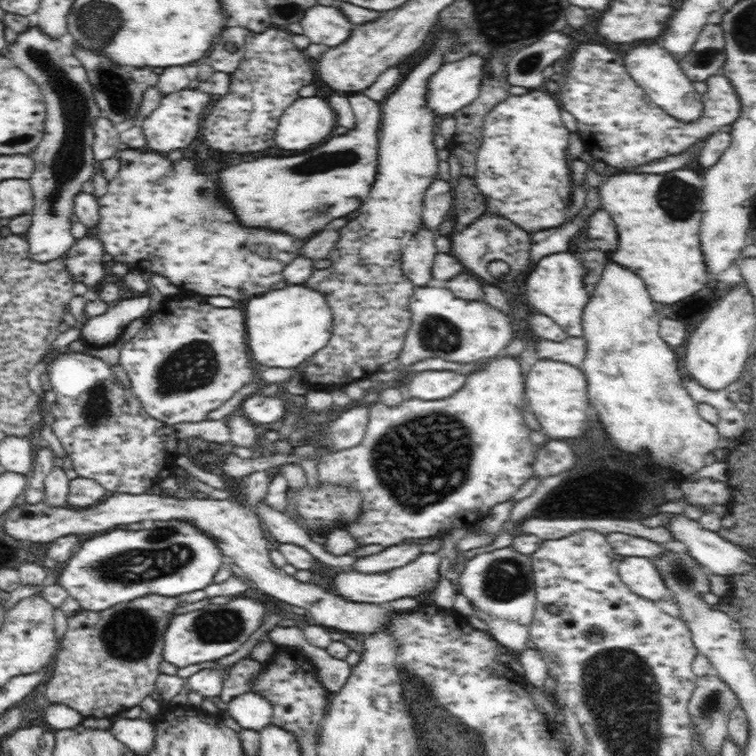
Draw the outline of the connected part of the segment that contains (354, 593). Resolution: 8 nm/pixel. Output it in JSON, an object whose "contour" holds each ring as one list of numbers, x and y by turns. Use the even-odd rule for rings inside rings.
{"contour":[[422,553,414,561,400,568,392,568,386,572,376,572,376,574,360,572,353,567,348,567,337,572,332,578,331,585,334,587,334,592,340,593,345,600,358,601,359,604,388,605,389,602,400,598,430,595,441,578,438,575,441,559,438,553]]}

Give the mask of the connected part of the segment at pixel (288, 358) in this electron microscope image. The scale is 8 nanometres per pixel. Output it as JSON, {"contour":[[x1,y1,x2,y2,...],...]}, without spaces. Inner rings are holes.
{"contour":[[288,284,285,288,274,289,258,298,248,300,246,304,245,323,248,328,248,344,252,358,258,364,276,366,276,368,296,368,309,359,314,352,326,346,331,335,331,307,325,295,305,284]]}

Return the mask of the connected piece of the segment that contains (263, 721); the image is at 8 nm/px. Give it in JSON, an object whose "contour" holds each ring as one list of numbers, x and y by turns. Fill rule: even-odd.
{"contour":[[247,692,234,697,229,703,226,716,238,722,241,729,260,733,271,723,273,708,269,700,259,693]]}

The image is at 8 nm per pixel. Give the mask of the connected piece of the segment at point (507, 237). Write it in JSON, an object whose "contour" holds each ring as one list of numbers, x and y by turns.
{"contour":[[497,214,482,215,467,227,457,228,449,237,451,239,451,252,449,254,483,282,502,284,500,279,492,276,488,271,488,266,494,261,505,262,509,268,512,268,512,280,516,279,522,271,525,271,532,264,532,258,529,257,530,233,510,222,506,217]]}

